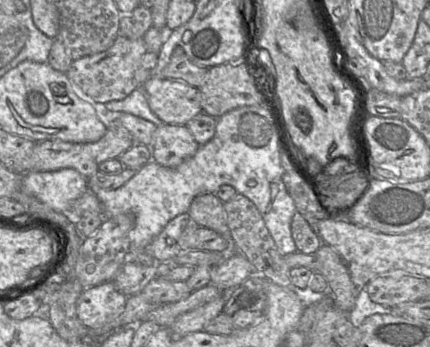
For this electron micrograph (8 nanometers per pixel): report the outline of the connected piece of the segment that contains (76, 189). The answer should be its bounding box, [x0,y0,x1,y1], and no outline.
[22,168,88,212]

